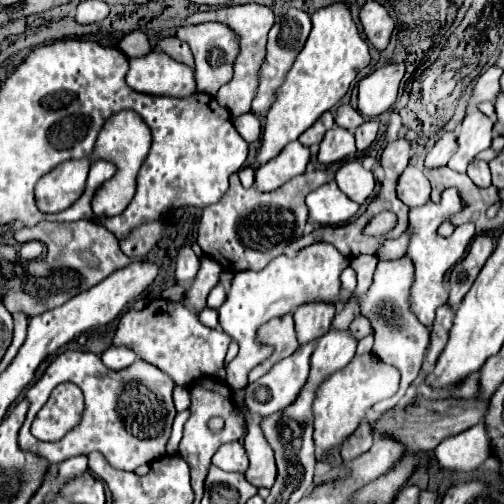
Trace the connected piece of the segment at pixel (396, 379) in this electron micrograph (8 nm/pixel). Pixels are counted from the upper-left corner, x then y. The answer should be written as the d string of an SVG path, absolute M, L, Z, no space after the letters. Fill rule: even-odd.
M372 354L354 356L346 368L332 374L320 386L320 392L314 400L314 428L316 428L314 442L316 446L322 448L324 452L330 452L332 448L340 446L358 428L362 418L366 418L366 410L372 404L394 396L398 392L398 386L400 386L400 372L396 368L384 364L376 356L372 358Z

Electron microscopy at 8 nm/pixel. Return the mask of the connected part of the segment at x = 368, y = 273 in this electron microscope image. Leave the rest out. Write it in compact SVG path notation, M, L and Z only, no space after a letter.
M358 256L350 262L350 266L356 270L358 274L358 286L354 290L356 296L362 296L370 284L372 284L372 276L374 276L374 268L376 268L376 262L378 258L376 256Z

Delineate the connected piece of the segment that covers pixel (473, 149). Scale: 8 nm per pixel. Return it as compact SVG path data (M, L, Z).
M470 110L456 132L458 152L452 156L448 166L456 172L466 172L468 162L482 150L490 148L494 138L492 126L494 122L488 116L484 116L480 110Z

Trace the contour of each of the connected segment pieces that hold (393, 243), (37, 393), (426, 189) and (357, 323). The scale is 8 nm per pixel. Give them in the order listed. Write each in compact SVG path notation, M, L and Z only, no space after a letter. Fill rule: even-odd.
M404 232L398 240L386 240L380 252L382 260L392 260L392 258L402 258L406 254L406 246L408 246L408 234Z
M66 350L62 354L58 354L54 358L54 362L46 368L46 372L42 374L42 378L30 386L26 390L26 398L30 402L30 408L26 414L24 424L20 428L18 434L18 444L22 450L44 456L48 462L62 462L66 458L78 456L78 454L90 454L94 450L102 452L106 456L106 460L120 470L136 470L142 464L150 464L152 460L158 460L160 456L166 454L166 442L170 438L170 430L172 430L172 422L176 416L176 408L172 402L172 390L174 390L174 380L164 374L160 368L148 364L146 360L136 360L132 366L122 368L122 370L110 370L102 364L100 356L92 354L92 352L82 352L82 350ZM60 382L74 382L82 392L84 392L84 416L80 418L78 426L74 426L74 430L70 430L66 434L66 438L58 440L58 442L42 442L38 438L34 438L31 434L31 424L36 416L36 412L40 410L40 406L44 406L46 396L50 396L50 392L60 384Z
M408 166L402 172L402 176L398 178L396 192L398 192L398 198L408 208L422 206L422 204L426 204L430 200L430 182L428 182L428 178L424 176L422 170L418 170L414 166Z
M356 316L356 318L352 320L352 324L350 324L350 334L352 334L354 340L362 340L364 336L372 334L372 326L370 326L368 318L364 318L364 316Z

